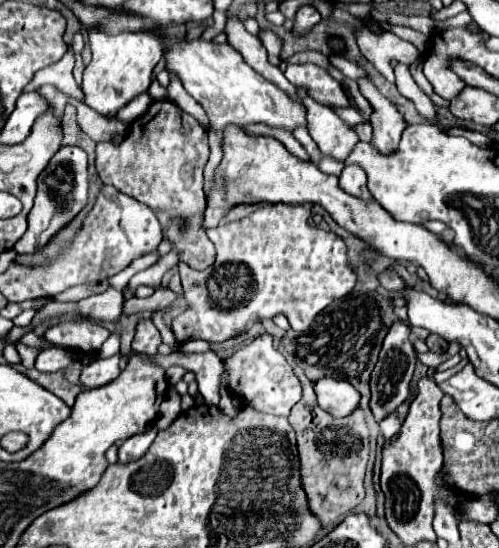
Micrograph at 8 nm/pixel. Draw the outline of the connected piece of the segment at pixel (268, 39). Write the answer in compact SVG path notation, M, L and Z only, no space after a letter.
M260 32L260 40L264 44L264 48L268 50L268 58L272 64L280 64L280 38L272 32Z

